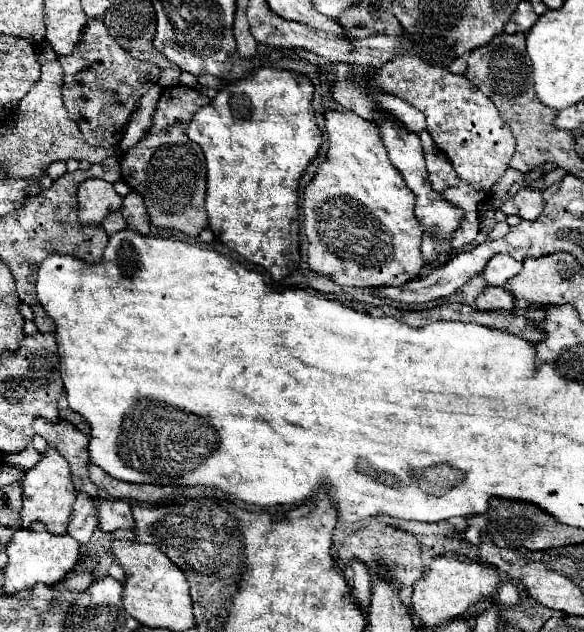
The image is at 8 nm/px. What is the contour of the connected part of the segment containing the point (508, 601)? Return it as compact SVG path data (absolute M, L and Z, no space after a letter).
M502 583L500 591L498 591L498 603L500 605L514 605L514 603L518 603L518 599L520 599L520 593L518 593L516 585Z

